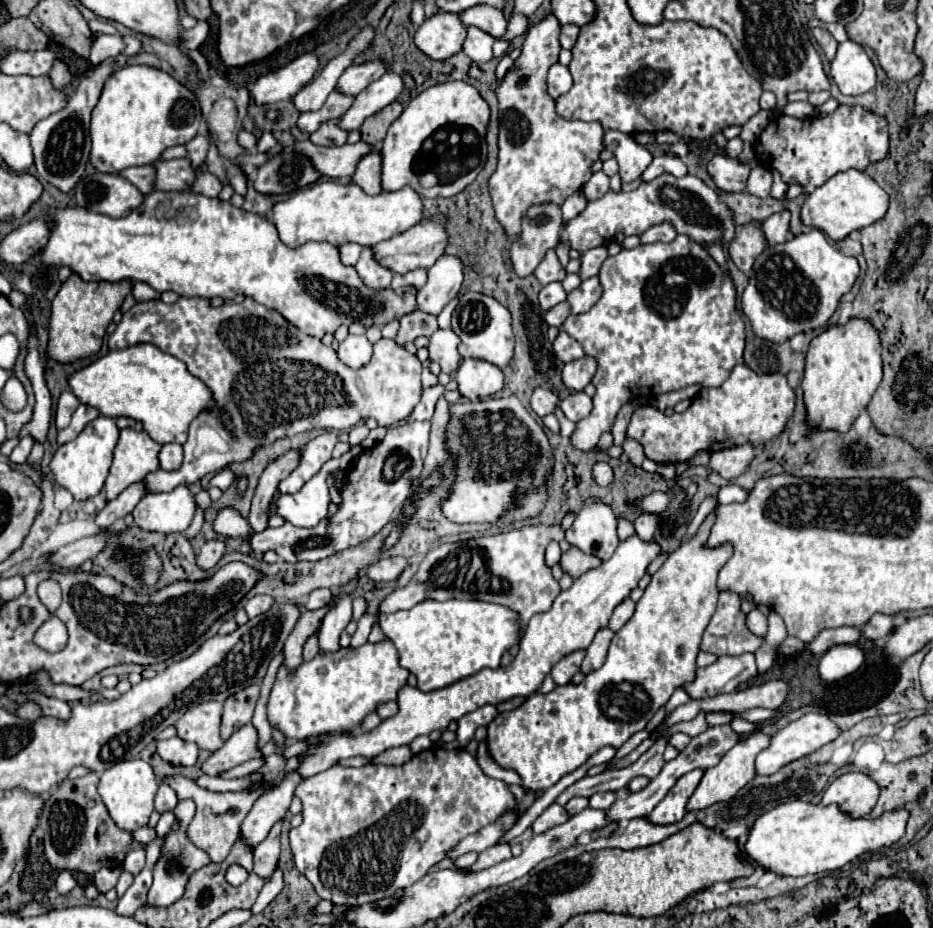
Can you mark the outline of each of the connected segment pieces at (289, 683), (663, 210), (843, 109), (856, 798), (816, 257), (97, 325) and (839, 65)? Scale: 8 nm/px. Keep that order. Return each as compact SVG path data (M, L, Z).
M387 637L379 643L365 643L357 649L347 647L337 653L317 655L303 663L295 675L285 667L279 667L277 681L267 703L269 721L279 727L289 741L325 733L355 733L379 703L397 699L397 693L407 685L409 675L411 673L399 665L397 649Z
M659 175L649 183L643 181L635 191L613 193L609 189L601 199L589 201L585 211L581 211L577 217L573 217L569 223L563 225L561 241L567 243L571 249L577 249L579 253L583 253L587 249L607 245L607 241L613 241L617 233L641 235L657 223L671 223L677 233L687 235L689 239L693 239L703 247L711 243L717 243L717 245L731 243L737 231L735 217L731 215L731 209L727 207L727 203L723 203L717 191L707 187L699 177Z
M839 105L831 115L809 119L779 115L775 119L775 139L773 119L759 137L759 161L777 169L785 183L801 183L803 187L819 187L839 171L863 171L869 163L883 159L887 149L887 119L859 105Z
M845 773L837 777L823 793L821 805L839 805L853 819L865 817L879 799L877 783L865 773Z
M813 229L787 243L765 247L765 251L755 259L741 307L759 339L783 343L795 333L809 333L823 327L837 309L839 299L855 283L857 275L857 259L831 247L823 231Z
M71 275L59 289L51 307L49 321L49 355L61 363L93 355L101 349L103 335L111 323L115 311L121 307L125 295L131 293L133 281L123 279L119 283L105 283L105 295L99 291L99 283L83 283L79 275Z
M847 39L831 61L831 77L843 95L861 95L875 87L875 65L859 43Z

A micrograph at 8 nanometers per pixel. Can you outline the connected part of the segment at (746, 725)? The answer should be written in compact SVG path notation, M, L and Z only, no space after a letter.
M733 719L731 727L741 735L749 735L749 733L753 733L757 729L757 723L751 723L751 721L745 721L745 719Z

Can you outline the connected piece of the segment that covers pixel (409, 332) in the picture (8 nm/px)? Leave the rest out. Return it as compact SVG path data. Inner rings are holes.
M423 311L405 315L399 321L401 321L401 329L399 329L399 335L395 337L395 343L399 343L401 347L405 347L407 343L413 343L419 335L431 335L437 329L437 317L427 315Z

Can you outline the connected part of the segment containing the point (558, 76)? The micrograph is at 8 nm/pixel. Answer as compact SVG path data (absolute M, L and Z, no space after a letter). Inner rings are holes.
M555 63L551 69L549 69L549 79L547 79L547 87L549 87L549 95L553 99L557 99L559 95L567 93L573 85L573 79L571 79L571 73L567 67L563 67L561 63Z

